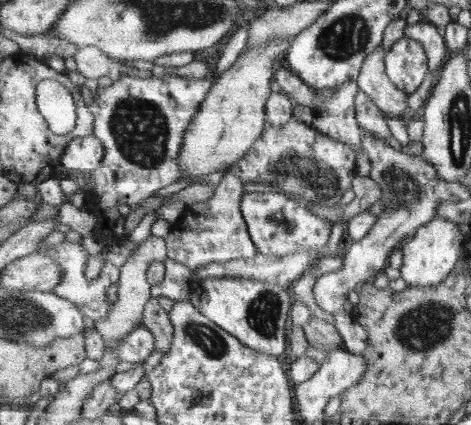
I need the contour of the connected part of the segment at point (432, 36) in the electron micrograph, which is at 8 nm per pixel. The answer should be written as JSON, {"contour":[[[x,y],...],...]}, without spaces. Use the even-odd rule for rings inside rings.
{"contour":[[[423,19],[414,25],[408,25],[405,36],[423,44],[424,51],[427,52],[429,58],[430,72],[433,75],[433,87],[438,83],[440,70],[443,69],[450,55],[445,37],[438,32],[438,28],[434,24]]]}

